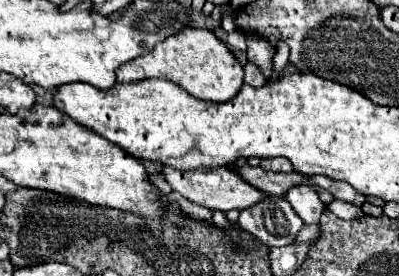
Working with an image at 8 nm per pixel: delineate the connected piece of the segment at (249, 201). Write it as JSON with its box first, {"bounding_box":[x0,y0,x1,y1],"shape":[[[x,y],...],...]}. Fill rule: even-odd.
{"bounding_box":[160,167,268,211],"shape":[[[160,167],[160,175],[170,183],[170,187],[174,191],[178,191],[180,195],[184,195],[188,201],[198,203],[202,207],[208,209],[220,209],[220,211],[230,211],[230,209],[248,209],[250,205],[260,203],[262,199],[266,199],[268,195],[258,191],[256,187],[252,187],[250,183],[246,183],[240,175],[236,175],[232,169],[196,169],[196,171],[180,171],[174,167]]]}

